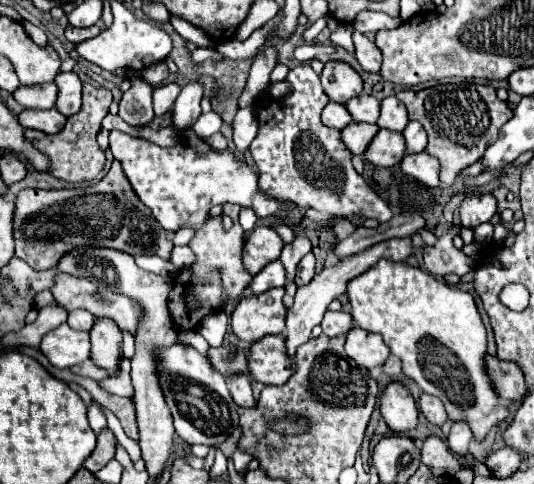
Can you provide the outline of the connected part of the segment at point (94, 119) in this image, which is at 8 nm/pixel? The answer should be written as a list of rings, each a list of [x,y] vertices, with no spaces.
[[[86,82],[80,112],[66,120],[66,126],[64,126],[64,130],[60,130],[60,134],[44,134],[40,130],[24,132],[26,140],[30,140],[40,152],[50,156],[50,160],[52,160],[50,174],[52,176],[66,180],[66,182],[90,182],[98,176],[98,172],[104,168],[106,156],[96,144],[96,134],[100,130],[102,118],[108,114],[110,102],[112,102],[112,92],[108,88],[94,86],[94,84]]]

